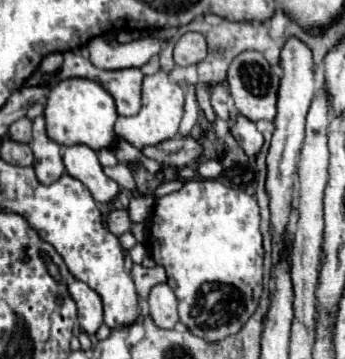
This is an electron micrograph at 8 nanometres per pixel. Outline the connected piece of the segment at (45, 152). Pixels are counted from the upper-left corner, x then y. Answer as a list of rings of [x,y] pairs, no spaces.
[[[37,117],[33,121],[33,139],[31,139],[31,149],[33,149],[33,169],[35,175],[41,183],[49,185],[57,181],[65,173],[63,157],[61,157],[61,147],[51,141],[45,133],[45,119]]]

